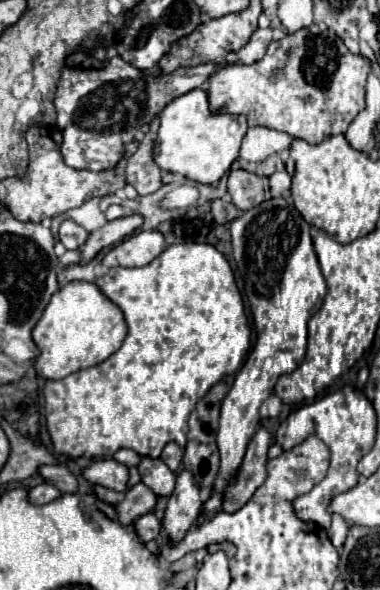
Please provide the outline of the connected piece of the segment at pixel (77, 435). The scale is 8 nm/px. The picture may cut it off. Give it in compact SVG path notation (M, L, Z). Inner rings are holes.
M188 242L188 244L174 244L174 246L168 246L156 260L152 260L150 264L142 266L142 268L124 268L124 266L116 266L116 268L110 268L104 276L96 278L94 282L100 292L110 298L124 314L124 322L128 326L128 336L124 340L124 344L120 346L120 350L116 350L108 360L104 360L102 364L98 366L92 366L92 368L86 368L86 370L80 370L80 372L74 372L70 376L66 376L64 380L46 380L44 384L44 402L46 402L46 408L52 408L50 412L46 412L46 428L48 428L48 434L52 438L52 444L54 444L54 452L56 454L66 454L66 456L84 456L84 458L108 458L112 456L116 450L120 448L132 448L134 452L138 452L140 456L148 456L148 458L158 458L164 450L164 446L168 442L176 442L178 446L186 446L186 436L188 436L188 416L190 412L194 410L196 402L226 374L236 374L238 368L242 366L244 362L244 356L248 354L250 350L250 328L248 328L248 320L244 316L244 304L242 304L242 296L236 288L236 282L234 282L234 274L232 274L232 268L228 264L228 260L210 244L194 244L194 242Z

